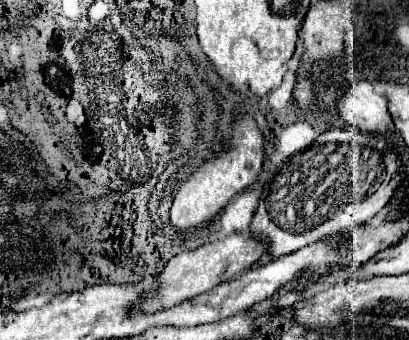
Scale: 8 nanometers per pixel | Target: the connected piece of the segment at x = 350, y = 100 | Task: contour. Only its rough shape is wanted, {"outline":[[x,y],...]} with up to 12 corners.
{"outline":[[367,80],[337,98],[348,125],[385,138],[393,132],[387,98]]}

